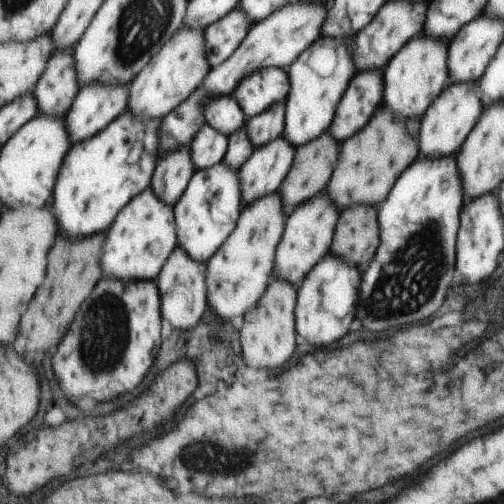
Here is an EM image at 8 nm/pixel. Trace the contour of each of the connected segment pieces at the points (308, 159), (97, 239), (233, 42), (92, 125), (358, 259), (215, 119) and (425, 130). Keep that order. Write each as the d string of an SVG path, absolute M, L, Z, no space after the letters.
M327 132L321 138L299 146L298 150L291 172L289 172L279 190L287 208L297 208L299 204L321 194L327 188L331 174L335 172L335 160L339 160L339 146Z
M95 234L79 240L67 240L63 236L57 238L57 244L49 254L49 274L45 278L45 284L39 288L29 312L25 312L21 320L21 332L29 338L27 352L47 352L49 348L53 348L63 340L77 310L81 308L81 304L87 300L87 296L93 292L93 288L101 278L101 266L99 266L99 254L103 246L101 242L103 242L103 234Z
M235 8L227 16L205 29L207 57L212 67L218 67L229 60L243 40L249 36L253 22L247 18L243 8Z
M90 82L84 85L65 117L67 132L69 132L69 138L71 138L73 145L93 138L105 130L128 110L129 100L131 100L130 84L109 84L107 86L107 84L99 84L99 82Z
M367 203L355 204L355 208L349 207L347 212L340 214L331 251L347 264L355 264L362 270L371 262L379 246L376 208Z
M219 96L205 104L203 108L206 122L211 124L217 132L231 136L243 128L249 119L241 105L231 96Z
M478 80L473 82L463 82L463 84L449 84L436 97L435 102L431 104L421 115L420 131L417 134L417 148L419 148L418 158L443 158L443 156L454 156L462 146L465 139L468 138L469 131L476 126L483 114L483 106L479 104L479 84Z

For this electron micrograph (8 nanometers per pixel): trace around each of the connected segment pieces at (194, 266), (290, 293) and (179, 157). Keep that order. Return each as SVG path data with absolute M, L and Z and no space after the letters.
M181 247L176 248L168 263L161 270L156 280L161 290L161 314L163 314L163 320L173 324L173 328L179 328L179 330L195 328L210 308L207 288L205 288L207 272L209 268L205 268L205 264L193 260L193 256L189 256Z
M273 280L269 292L265 292L265 300L261 300L249 316L245 316L245 324L239 331L243 342L243 356L247 366L257 370L279 370L283 368L295 354L295 336L297 336L296 308L299 286L283 280Z
M181 146L160 158L151 187L161 202L176 206L192 183L196 172L191 146Z

